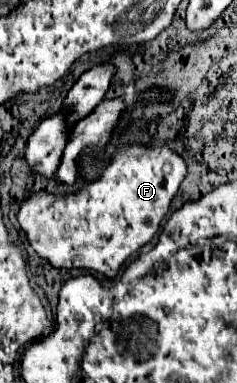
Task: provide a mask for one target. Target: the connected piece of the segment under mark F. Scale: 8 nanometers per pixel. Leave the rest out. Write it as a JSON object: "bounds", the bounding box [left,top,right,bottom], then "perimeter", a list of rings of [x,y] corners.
{"bounds":[19,147,185,277],"perimeter":[[[121,147],[101,179],[77,195],[57,199],[49,193],[37,193],[23,201],[19,225],[37,255],[53,267],[93,269],[115,277],[127,255],[141,249],[159,231],[185,173],[185,161],[169,147]]]}

